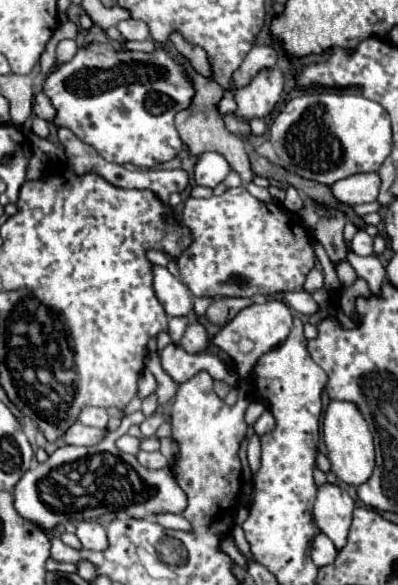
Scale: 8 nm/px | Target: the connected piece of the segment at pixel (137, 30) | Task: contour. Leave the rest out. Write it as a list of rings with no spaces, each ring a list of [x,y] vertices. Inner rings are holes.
[[[133,18],[119,22],[117,30],[121,32],[125,40],[147,40],[149,38],[149,28],[145,26],[145,22],[137,22]]]

